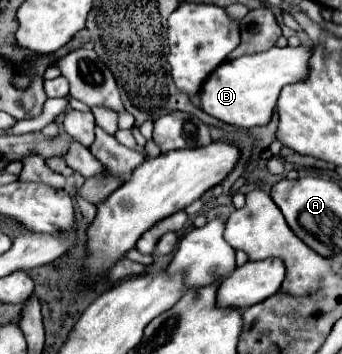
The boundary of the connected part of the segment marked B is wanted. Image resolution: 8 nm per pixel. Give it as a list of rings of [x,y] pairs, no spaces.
[[[285,46],[271,48],[261,54],[241,56],[237,60],[229,60],[221,64],[203,84],[199,98],[201,108],[231,126],[263,126],[271,120],[277,96],[285,84],[301,82],[301,78],[309,78],[309,60],[313,56],[313,48],[307,46]]]

